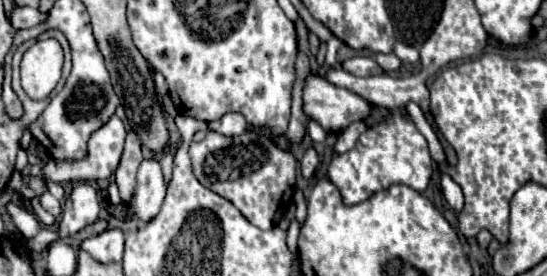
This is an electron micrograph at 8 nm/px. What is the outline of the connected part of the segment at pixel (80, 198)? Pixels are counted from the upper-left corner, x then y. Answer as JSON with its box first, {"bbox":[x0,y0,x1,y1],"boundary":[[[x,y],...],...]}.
{"bbox":[58,183,100,239],"boundary":[[[78,183],[64,201],[62,221],[58,225],[58,237],[66,239],[92,225],[98,219],[100,201],[98,191],[88,183]]]}

